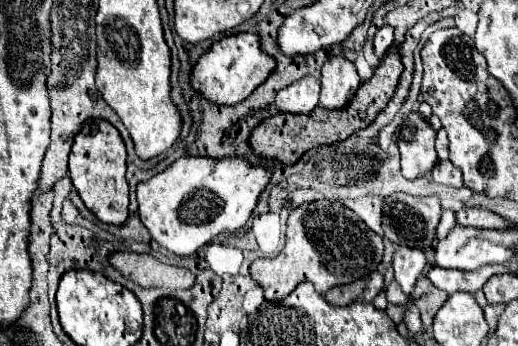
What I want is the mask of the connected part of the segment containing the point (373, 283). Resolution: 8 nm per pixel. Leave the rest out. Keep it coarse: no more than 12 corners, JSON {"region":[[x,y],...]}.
{"region":[[374,271],[368,277],[364,301],[384,291],[384,275]]}

